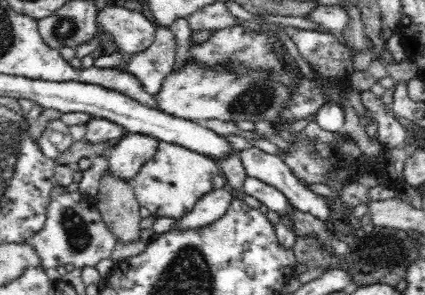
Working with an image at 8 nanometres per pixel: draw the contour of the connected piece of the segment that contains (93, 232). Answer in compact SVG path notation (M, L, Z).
M56 185L50 189L50 202L42 230L38 230L26 243L34 248L40 265L46 270L70 264L75 268L95 269L98 262L110 259L117 240L110 233L96 204L90 204L79 191L70 192L66 187Z

